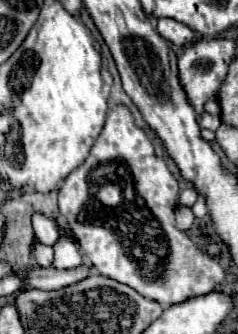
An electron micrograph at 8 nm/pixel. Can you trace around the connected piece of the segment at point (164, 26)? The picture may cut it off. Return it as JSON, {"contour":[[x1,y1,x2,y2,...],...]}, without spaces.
{"contour":[[172,18,158,20,158,34,168,42,172,42,174,46,188,46,194,40,194,32,186,24,176,22]]}

